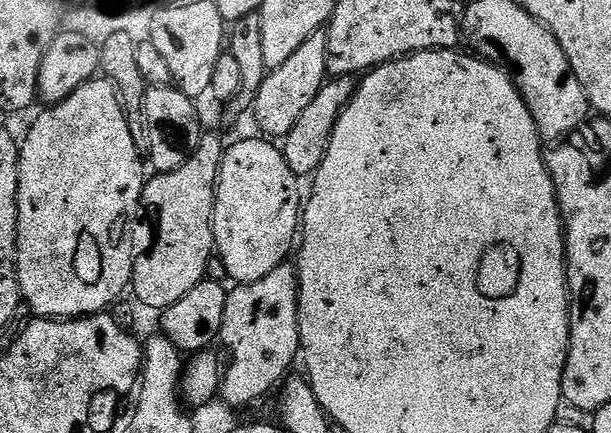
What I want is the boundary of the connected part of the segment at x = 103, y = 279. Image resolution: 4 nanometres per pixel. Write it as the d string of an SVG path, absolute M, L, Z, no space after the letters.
M94 77L89 79L83 85L79 85L79 89L75 89L75 93L71 93L71 97L67 97L61 103L54 103L44 108L45 112L34 121L29 127L29 132L25 135L25 140L22 138L19 143L19 158L17 161L17 280L21 286L21 298L34 312L34 316L48 319L50 321L64 321L66 319L84 319L86 315L99 315L102 314L109 306L120 297L121 294L126 294L127 288L130 286L133 278L133 264L135 262L135 254L133 255L133 243L129 240L129 235L125 232L125 226L129 223L129 218L137 211L137 206L140 208L143 203L143 196L145 193L145 185L147 182L147 174L145 175L146 164L143 162L142 148L137 146L135 137L131 137L131 129L129 122L125 116L125 106L121 103L121 97L117 94L117 89L114 87L110 79L104 77Z

